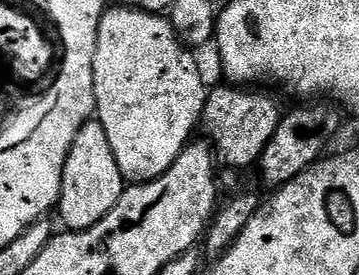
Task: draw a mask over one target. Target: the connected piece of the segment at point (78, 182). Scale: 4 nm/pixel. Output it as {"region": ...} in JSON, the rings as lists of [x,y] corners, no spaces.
{"region":[[[96,119],[86,121],[68,151],[62,172],[62,190],[56,213],[62,216],[66,224],[63,226],[67,230],[77,231],[100,223],[100,219],[116,207],[123,188],[124,178],[116,163],[116,155],[112,155],[112,143],[108,143],[108,135],[104,135],[104,127]]]}

